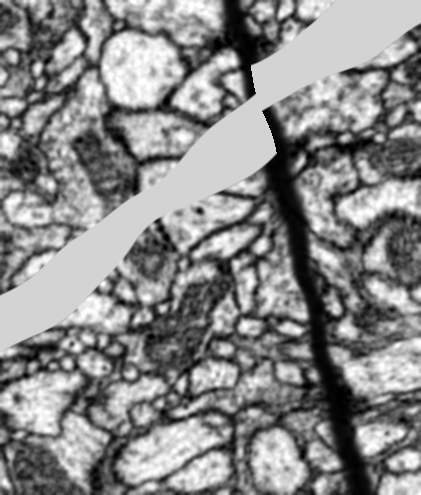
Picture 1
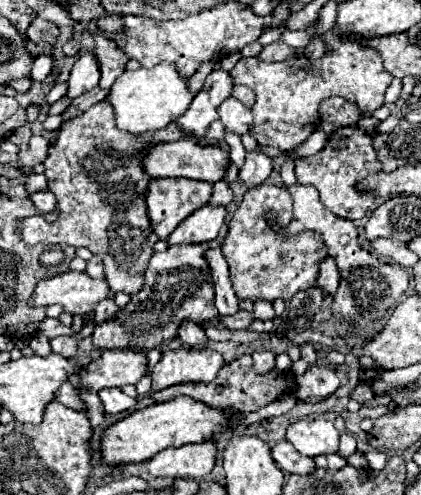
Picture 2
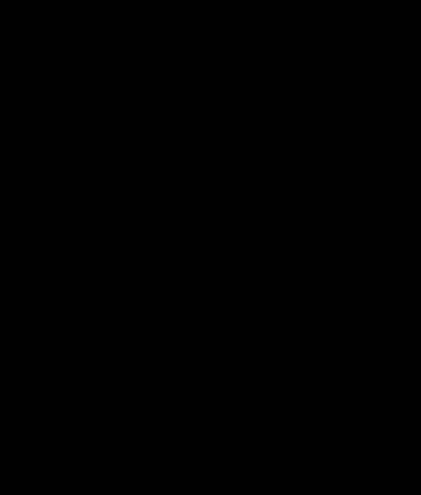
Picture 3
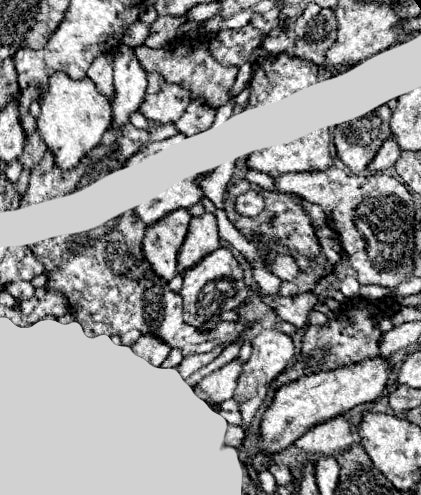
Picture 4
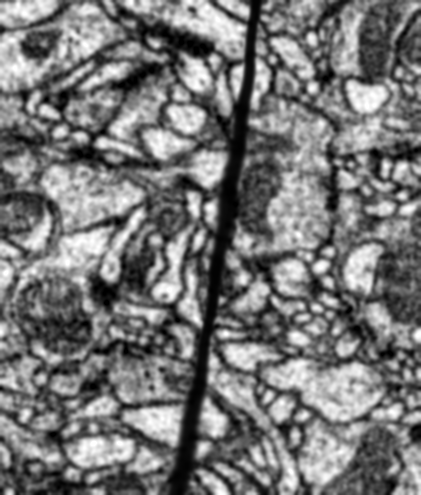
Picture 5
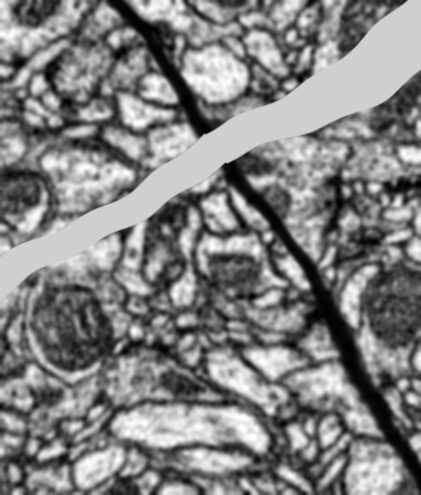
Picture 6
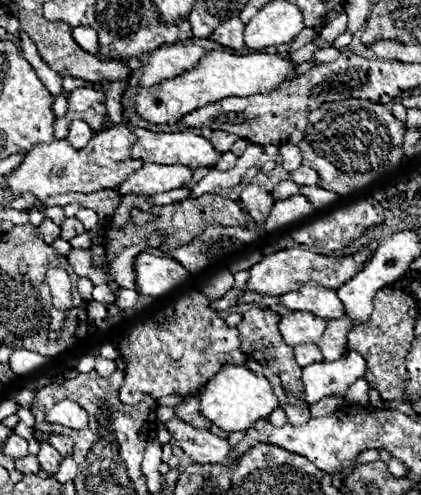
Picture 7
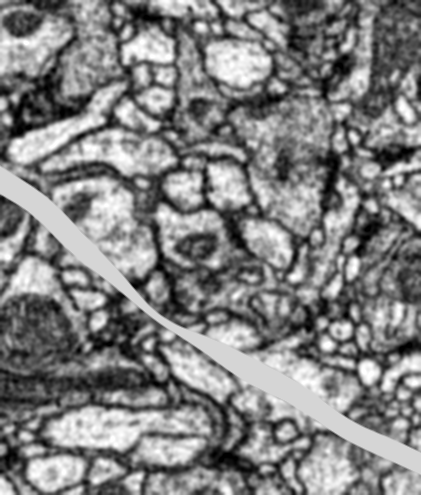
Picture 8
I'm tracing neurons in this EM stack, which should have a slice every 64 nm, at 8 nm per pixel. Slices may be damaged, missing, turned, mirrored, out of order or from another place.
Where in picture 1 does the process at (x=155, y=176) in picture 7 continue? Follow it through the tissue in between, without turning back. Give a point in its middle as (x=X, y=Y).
(x=110, y=412)

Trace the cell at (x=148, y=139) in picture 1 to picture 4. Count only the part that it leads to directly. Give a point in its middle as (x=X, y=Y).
(x=181, y=190)

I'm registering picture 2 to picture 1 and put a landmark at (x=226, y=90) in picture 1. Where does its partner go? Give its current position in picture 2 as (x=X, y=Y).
(x=215, y=116)

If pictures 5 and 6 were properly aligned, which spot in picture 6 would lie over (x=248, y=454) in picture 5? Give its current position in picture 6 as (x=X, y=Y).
(x=300, y=475)

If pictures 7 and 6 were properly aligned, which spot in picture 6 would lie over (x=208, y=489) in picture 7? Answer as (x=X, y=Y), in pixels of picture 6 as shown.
(x=268, y=6)

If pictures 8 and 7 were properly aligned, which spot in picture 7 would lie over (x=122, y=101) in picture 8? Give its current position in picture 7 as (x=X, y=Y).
(x=340, y=315)

